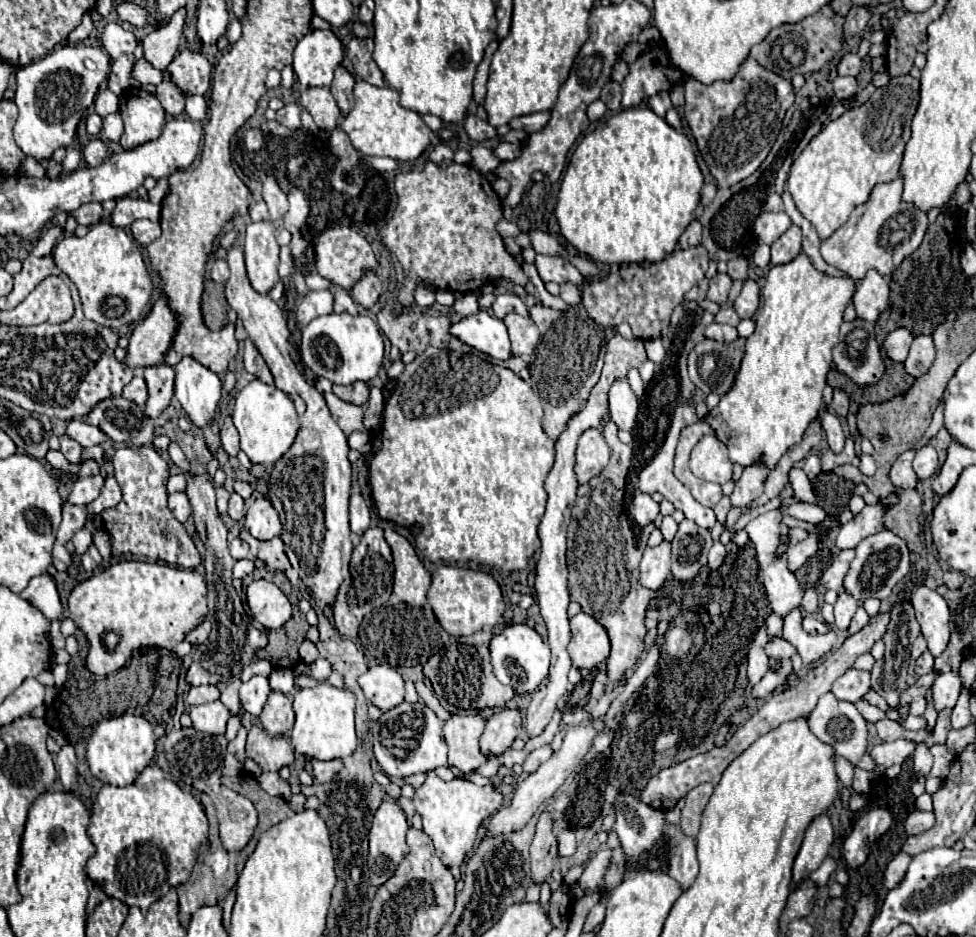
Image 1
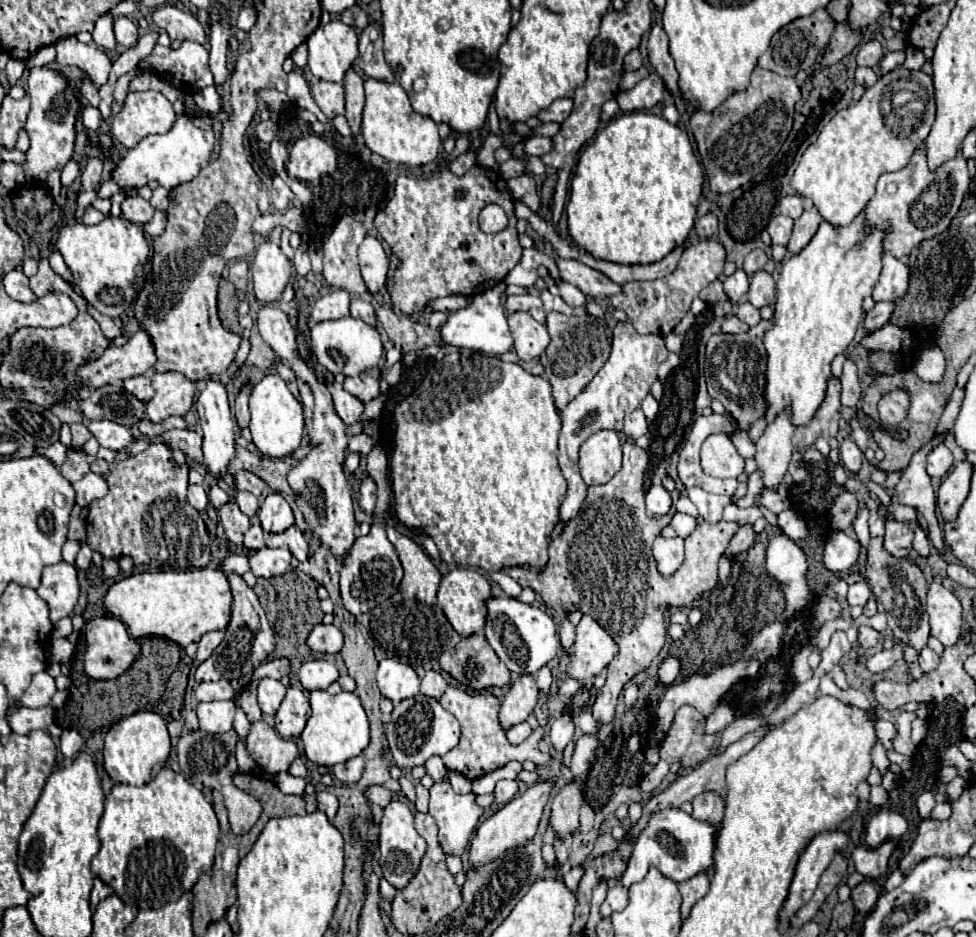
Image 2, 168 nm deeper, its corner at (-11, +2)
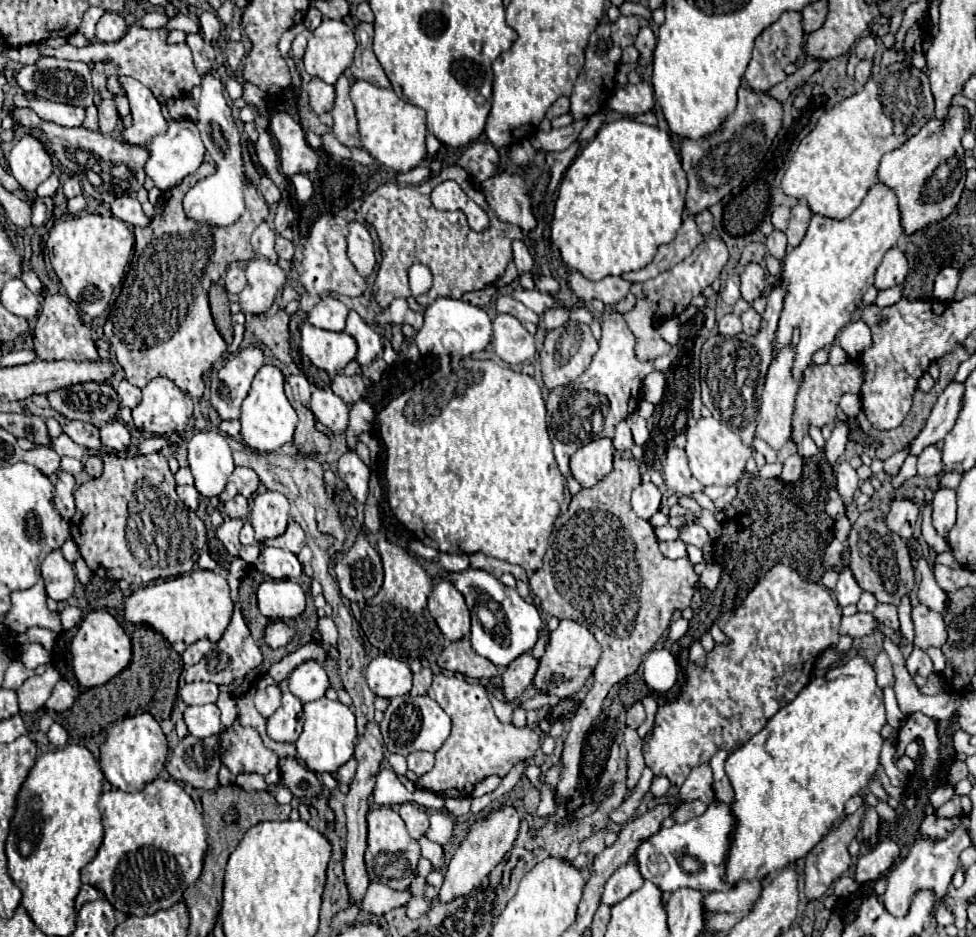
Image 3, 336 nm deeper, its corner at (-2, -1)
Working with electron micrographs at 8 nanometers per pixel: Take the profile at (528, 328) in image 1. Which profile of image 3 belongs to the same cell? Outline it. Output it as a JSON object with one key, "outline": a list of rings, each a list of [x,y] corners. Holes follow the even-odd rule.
{"outline":[[[498,314],[492,320],[492,346],[494,352],[510,366],[536,356],[534,336],[512,314]]]}

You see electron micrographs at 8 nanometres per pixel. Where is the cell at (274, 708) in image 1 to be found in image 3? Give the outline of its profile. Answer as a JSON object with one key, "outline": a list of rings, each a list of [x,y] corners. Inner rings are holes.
{"outline":[[[282,692],[282,706],[268,718],[268,736],[276,742],[296,742],[300,736],[302,704],[290,692]]]}

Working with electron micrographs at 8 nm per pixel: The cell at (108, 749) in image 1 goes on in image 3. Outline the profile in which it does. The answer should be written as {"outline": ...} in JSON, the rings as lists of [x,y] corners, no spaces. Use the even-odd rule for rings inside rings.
{"outline":[[[142,712],[118,720],[108,730],[106,742],[100,746],[100,768],[114,788],[124,792],[138,792],[148,782],[160,776],[160,772],[164,770],[166,756],[168,756],[168,742],[160,724],[152,718],[152,714]]]}

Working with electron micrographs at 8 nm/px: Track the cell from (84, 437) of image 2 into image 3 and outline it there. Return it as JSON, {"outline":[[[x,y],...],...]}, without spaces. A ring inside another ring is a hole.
{"outline":[[[72,420],[64,426],[64,432],[80,446],[90,448],[90,450],[100,450],[102,442],[100,442],[100,434],[98,428],[88,424],[88,422],[80,422],[80,420]]]}

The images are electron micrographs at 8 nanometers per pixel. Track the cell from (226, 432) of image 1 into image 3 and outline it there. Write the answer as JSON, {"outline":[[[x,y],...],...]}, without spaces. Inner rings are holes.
{"outline":[[[250,344],[232,356],[214,376],[210,384],[210,404],[222,420],[238,420],[240,404],[246,398],[256,372],[264,366],[262,348]]]}

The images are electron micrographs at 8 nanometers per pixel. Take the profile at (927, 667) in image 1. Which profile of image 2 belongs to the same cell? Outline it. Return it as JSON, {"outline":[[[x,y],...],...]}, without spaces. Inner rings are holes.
{"outline":[[[925,647],[921,653],[919,653],[919,667],[927,673],[927,671],[933,671],[939,663],[939,655],[935,651],[931,651],[929,647]]]}

